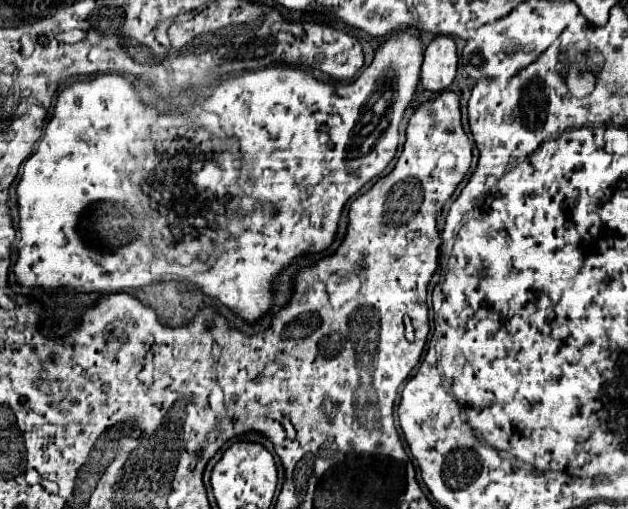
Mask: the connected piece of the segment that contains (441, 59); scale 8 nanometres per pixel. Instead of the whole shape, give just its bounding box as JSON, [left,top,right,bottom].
[420,35,458,93]

